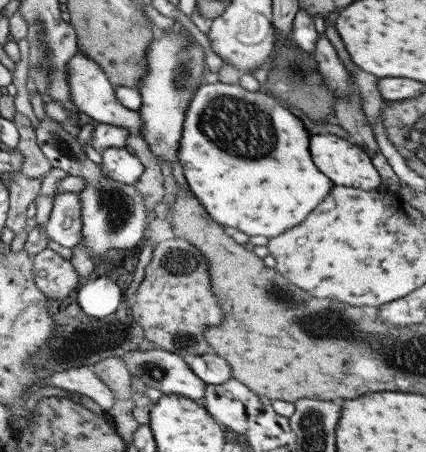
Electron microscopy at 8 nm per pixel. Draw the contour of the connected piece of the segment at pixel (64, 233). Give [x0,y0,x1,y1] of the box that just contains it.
[43,191,83,248]

